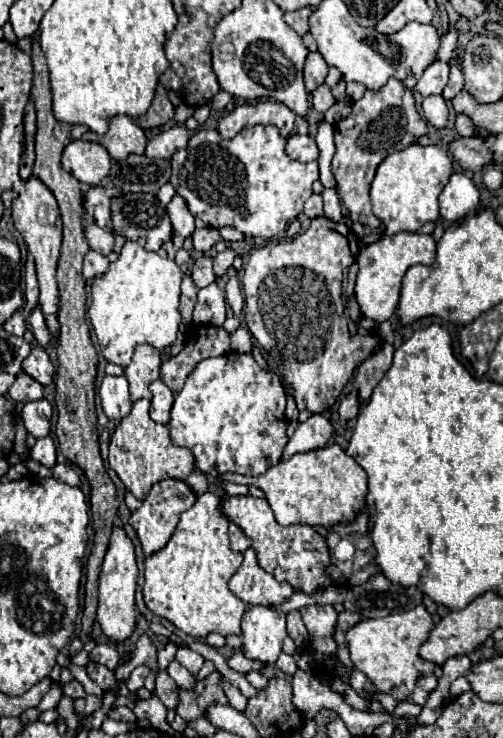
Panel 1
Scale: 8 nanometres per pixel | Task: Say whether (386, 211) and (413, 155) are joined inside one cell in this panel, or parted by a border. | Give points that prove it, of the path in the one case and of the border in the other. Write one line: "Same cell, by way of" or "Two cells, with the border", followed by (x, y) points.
Same cell, by way of (392, 195)

